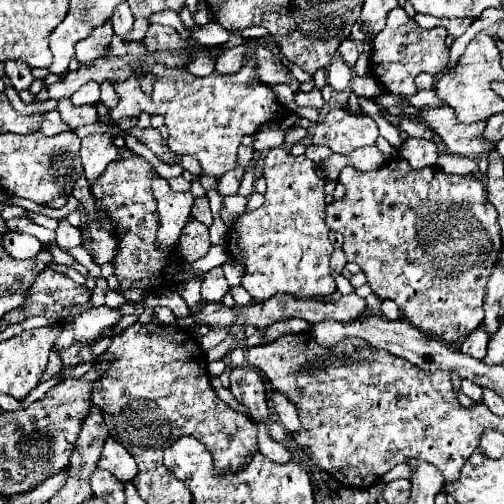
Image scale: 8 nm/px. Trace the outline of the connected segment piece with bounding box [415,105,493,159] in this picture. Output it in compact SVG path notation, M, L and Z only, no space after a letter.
M447 105L435 109L419 109L419 115L415 119L435 131L451 149L451 153L473 159L479 153L489 153L493 149L491 145L485 145L477 139L485 129L485 121L463 125L457 121L457 117L453 117L453 109Z

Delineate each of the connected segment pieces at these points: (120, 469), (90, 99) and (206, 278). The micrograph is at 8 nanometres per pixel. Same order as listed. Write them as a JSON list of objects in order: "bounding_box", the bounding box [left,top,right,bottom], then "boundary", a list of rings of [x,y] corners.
[{"bounding_box":[99,437,137,481],"boundary":[[[111,437],[105,441],[99,465],[111,471],[119,481],[131,481],[137,475],[135,459],[129,455],[129,451],[123,449],[123,445],[113,441]]]},{"bounding_box":[71,81,100,105],"boundary":[[[89,81],[85,83],[79,91],[75,91],[71,95],[71,101],[75,105],[83,105],[83,103],[95,103],[97,99],[100,99],[100,87],[99,84],[95,81]]]},{"bounding_box":[201,267,229,303],"boundary":[[[215,267],[203,275],[203,285],[201,285],[201,301],[205,303],[219,303],[223,295],[229,291],[229,283],[223,277],[223,269]]]}]

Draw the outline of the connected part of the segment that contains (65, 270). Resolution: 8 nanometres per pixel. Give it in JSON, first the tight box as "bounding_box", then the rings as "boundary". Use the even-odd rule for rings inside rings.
{"bounding_box":[48,263,86,285],"boundary":[[[54,263],[49,264],[48,268],[53,269],[59,273],[63,273],[64,275],[70,277],[77,284],[84,285],[86,283],[86,279],[75,269],[71,267],[67,267],[65,265],[57,265]]]}

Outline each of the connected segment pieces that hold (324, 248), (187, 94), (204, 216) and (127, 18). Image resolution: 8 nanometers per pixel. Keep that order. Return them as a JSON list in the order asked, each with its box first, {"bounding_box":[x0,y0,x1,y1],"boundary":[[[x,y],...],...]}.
[{"bounding_box":[227,147,337,303],"boundary":[[[275,147],[265,153],[263,177],[267,181],[265,203],[253,211],[241,215],[227,235],[227,247],[231,257],[245,267],[241,287],[253,297],[255,303],[263,303],[279,291],[291,293],[297,299],[325,299],[337,291],[335,279],[329,269],[329,257],[333,245],[329,243],[329,227],[325,225],[325,181],[317,175],[317,165],[305,155],[293,157],[289,151]]]},{"bounding_box":[109,61,283,177],"boundary":[[[255,61],[243,65],[237,75],[211,73],[207,77],[195,77],[187,69],[153,65],[147,69],[157,75],[153,95],[143,95],[137,83],[137,75],[129,77],[127,81],[117,85],[121,101],[115,109],[109,109],[109,119],[119,121],[123,117],[137,117],[139,111],[147,111],[149,115],[161,113],[169,129],[167,145],[171,147],[171,151],[197,157],[201,175],[221,177],[237,165],[237,147],[241,145],[243,135],[255,133],[265,121],[283,117],[283,107],[281,103],[277,103],[275,93],[271,91],[271,87],[263,85],[257,79],[253,67]]]},{"bounding_box":[191,195,213,227],"boundary":[[[203,195],[203,197],[197,197],[197,199],[195,199],[195,203],[193,203],[193,207],[191,207],[191,217],[193,217],[193,219],[197,219],[197,221],[201,221],[201,223],[203,223],[203,225],[207,225],[207,227],[213,223],[207,195]]]},{"bounding_box":[111,3,133,38],"boundary":[[[121,3],[121,5],[115,9],[115,13],[113,13],[113,17],[111,17],[111,25],[113,25],[113,29],[115,29],[115,35],[119,35],[121,38],[129,35],[131,25],[133,25],[133,15],[131,15],[131,9],[129,9],[127,3]]]}]

